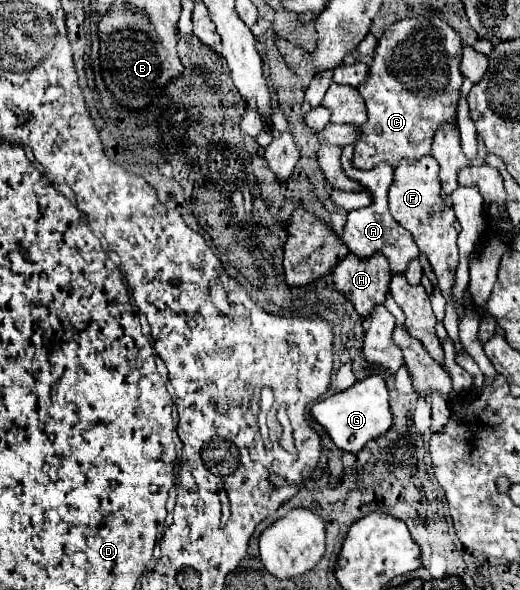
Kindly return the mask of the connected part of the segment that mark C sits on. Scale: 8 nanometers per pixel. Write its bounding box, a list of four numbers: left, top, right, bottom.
[353,18,463,170]

